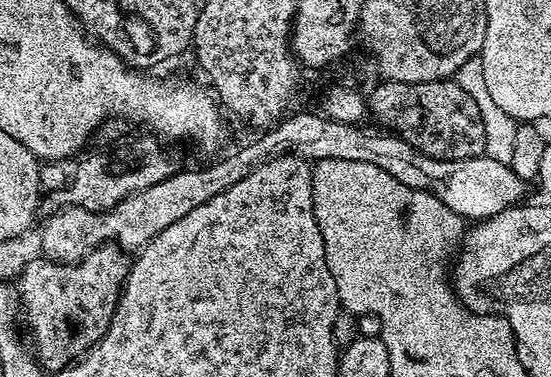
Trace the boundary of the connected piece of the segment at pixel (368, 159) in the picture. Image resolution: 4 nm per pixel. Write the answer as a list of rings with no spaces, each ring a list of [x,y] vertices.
[[[302,111],[299,115],[291,114],[280,123],[275,123],[273,127],[263,130],[259,139],[254,139],[251,143],[243,145],[239,151],[234,151],[231,155],[223,154],[216,163],[208,167],[198,167],[195,171],[175,170],[173,175],[169,175],[164,181],[152,185],[143,191],[128,196],[124,201],[120,201],[109,211],[89,211],[83,207],[65,206],[49,216],[50,220],[42,227],[42,247],[45,258],[55,260],[60,263],[78,263],[81,259],[91,255],[94,250],[103,245],[114,244],[123,249],[141,249],[146,244],[151,243],[168,225],[180,221],[180,217],[185,217],[187,213],[192,213],[192,209],[197,209],[199,205],[204,205],[204,201],[212,201],[212,197],[220,197],[236,181],[244,181],[248,173],[256,173],[260,165],[264,165],[269,159],[275,159],[281,155],[301,155],[307,161],[319,163],[320,161],[365,161],[368,165],[376,165],[376,169],[384,169],[384,173],[392,173],[400,185],[408,185],[408,189],[420,189],[432,193],[432,197],[440,197],[448,209],[467,221],[481,221],[490,219],[496,213],[504,213],[504,209],[517,207],[523,202],[526,195],[528,183],[518,177],[510,164],[502,163],[498,159],[492,159],[489,155],[477,155],[471,159],[437,159],[428,157],[420,153],[408,141],[404,141],[398,135],[387,133],[385,130],[365,131],[365,126],[357,123],[345,123],[335,119],[326,118],[325,114],[317,113],[313,115],[310,111]]]

